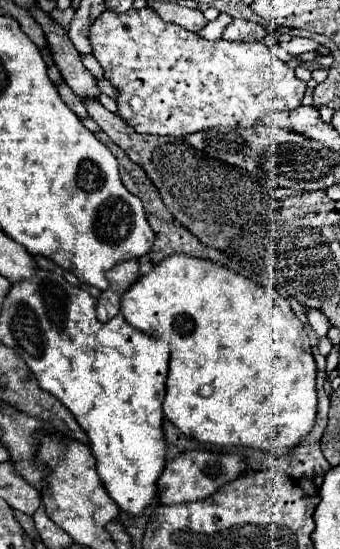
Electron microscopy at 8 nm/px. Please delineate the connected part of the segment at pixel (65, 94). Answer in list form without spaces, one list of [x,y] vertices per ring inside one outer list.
[[[57,84],[57,90],[59,90],[59,94],[61,94],[61,98],[63,98],[63,102],[79,116],[79,118],[89,118],[89,114],[87,114],[87,108],[83,106],[83,102],[65,86],[65,84]]]

